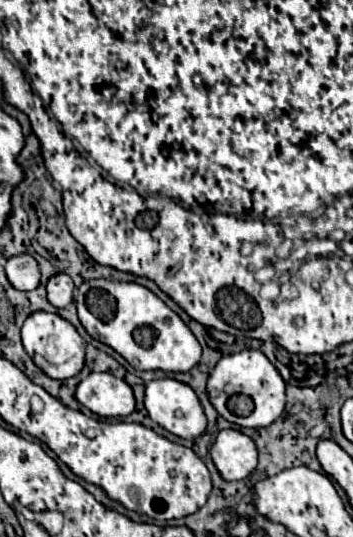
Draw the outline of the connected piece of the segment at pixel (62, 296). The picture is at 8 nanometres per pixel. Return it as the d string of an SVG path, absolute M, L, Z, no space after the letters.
M59 273L59 275L53 275L49 281L47 281L47 297L49 297L49 303L57 309L61 307L67 307L71 301L73 301L73 281L69 275L65 273Z

